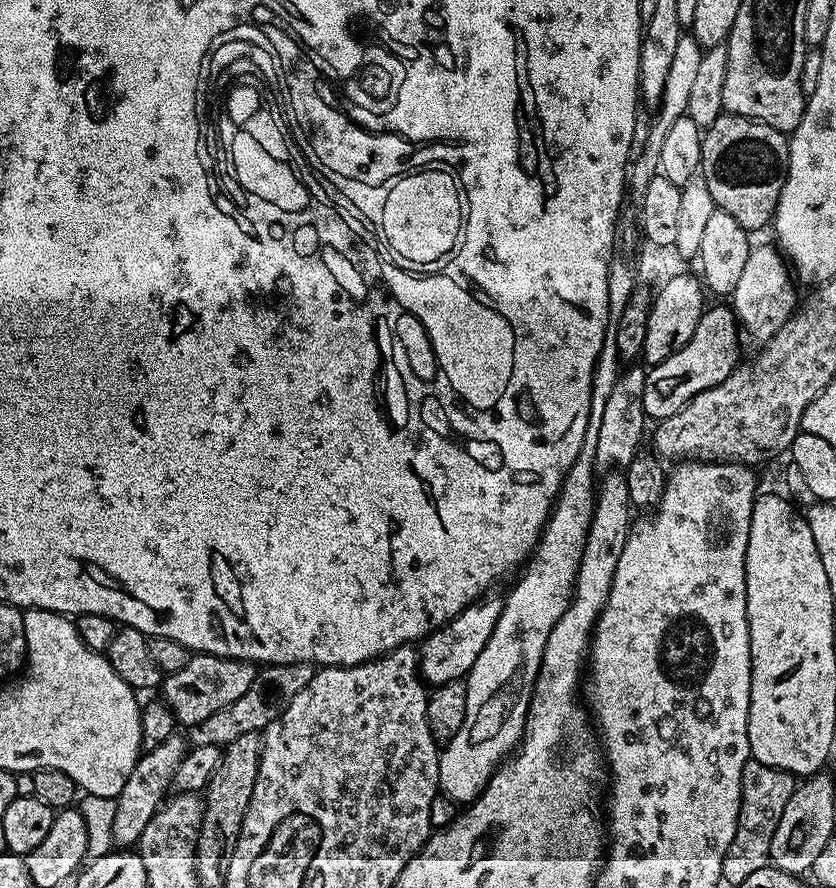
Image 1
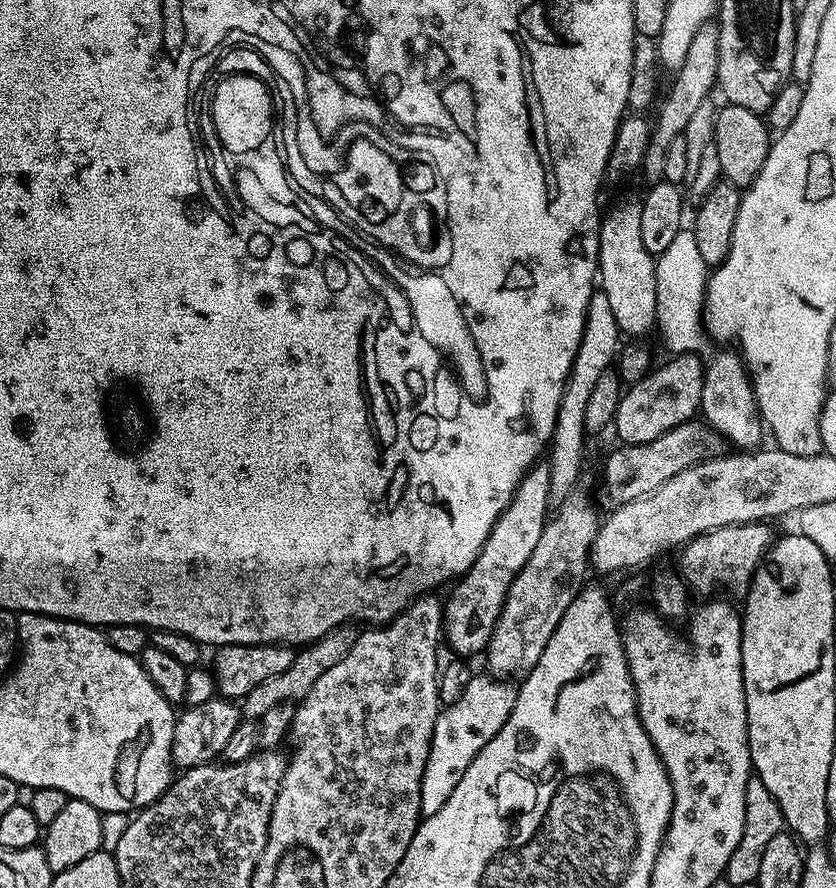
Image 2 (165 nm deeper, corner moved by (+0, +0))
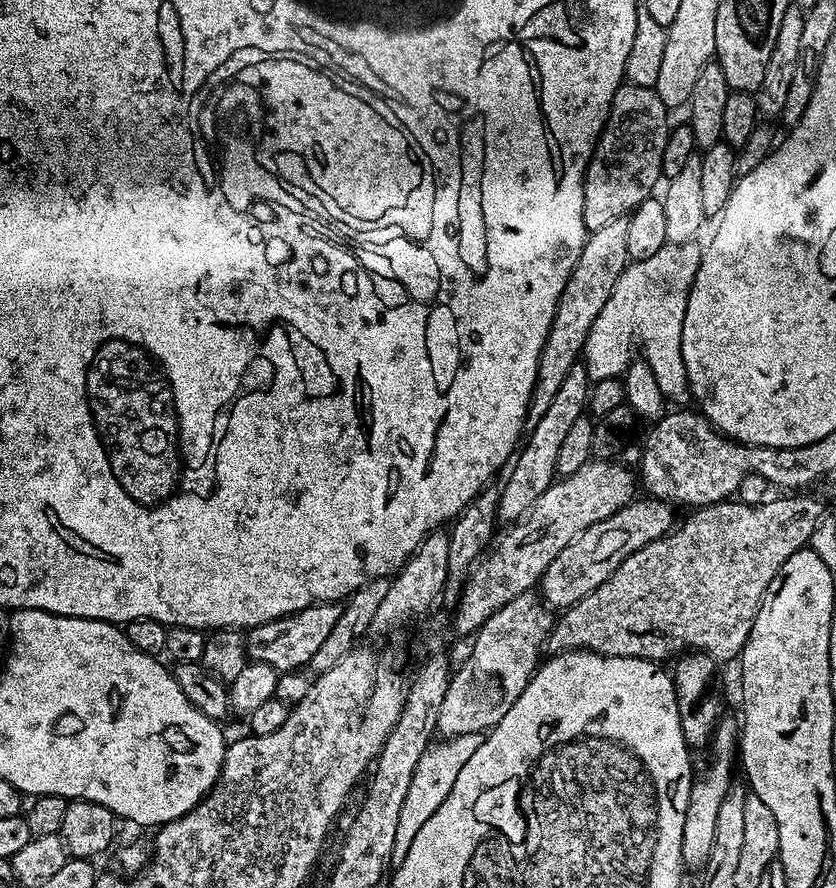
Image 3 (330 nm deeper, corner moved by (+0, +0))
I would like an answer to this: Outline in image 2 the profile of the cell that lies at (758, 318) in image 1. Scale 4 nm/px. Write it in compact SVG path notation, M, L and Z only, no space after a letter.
M720 350L716 357L707 361L704 370L704 385L702 386L702 398L700 399L699 415L703 423L707 424L716 434L725 441L733 444L736 450L756 450L766 440L766 425L760 419L760 409L756 407L756 395L752 389L752 378L748 374L748 367L744 365L744 358L736 350Z

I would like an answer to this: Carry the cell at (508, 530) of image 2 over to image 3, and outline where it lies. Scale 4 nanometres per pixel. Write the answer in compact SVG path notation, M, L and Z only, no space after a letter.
M578 362L572 367L570 374L566 374L566 379L558 389L558 395L546 409L546 414L538 418L538 426L534 426L527 433L522 447L515 453L507 469L508 481L505 482L504 488L499 489L500 501L498 502L498 517L505 525L515 524L518 518L522 518L522 514L526 514L531 504L540 495L546 494L546 490L557 479L556 467L558 454L562 451L562 442L570 431L570 425L578 422L578 418L585 415L589 391L588 371L585 370L583 363Z

